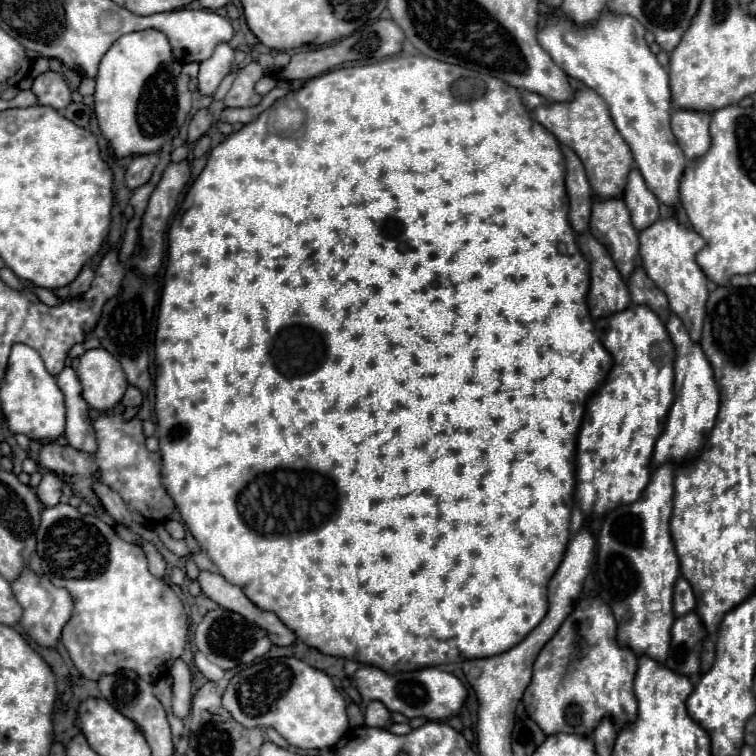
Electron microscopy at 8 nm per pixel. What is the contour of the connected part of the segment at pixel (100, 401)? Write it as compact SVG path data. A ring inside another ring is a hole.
M102 347L86 351L80 357L76 373L82 383L86 403L98 411L108 411L120 403L128 387L120 363L116 363L116 359L112 359L112 355Z

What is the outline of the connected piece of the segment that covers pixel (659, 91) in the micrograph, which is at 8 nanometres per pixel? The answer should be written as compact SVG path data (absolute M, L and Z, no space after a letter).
M604 11L598 19L578 25L568 17L552 13L546 25L538 31L538 43L550 53L564 73L604 97L620 135L632 149L634 161L648 189L658 197L658 201L676 209L678 185L686 159L668 127L668 111L672 111L668 73L656 61L644 33L644 25L630 15L612 15L610 11Z

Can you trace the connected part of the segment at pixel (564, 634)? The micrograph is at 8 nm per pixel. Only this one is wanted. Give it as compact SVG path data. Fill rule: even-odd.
M582 597L576 609L566 617L558 633L544 645L536 659L536 671L524 693L526 713L540 725L546 735L552 733L580 733L590 735L600 719L612 717L616 725L636 719L636 697L633 682L638 667L638 657L630 647L622 647L616 639L618 623L612 609L598 597Z

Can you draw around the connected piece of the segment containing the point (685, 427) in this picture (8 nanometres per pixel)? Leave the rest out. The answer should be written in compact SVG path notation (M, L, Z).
M670 315L670 319L666 321L666 329L676 345L676 363L674 363L676 399L668 413L666 429L660 435L656 449L654 449L654 467L662 465L666 461L682 463L682 461L688 461L694 455L698 455L700 447L706 441L706 435L714 427L716 411L720 405L720 395L718 395L714 375L712 375L712 367L710 367L708 359L704 359L704 351L700 351L700 345L692 343L688 329L684 327L684 323L680 323L680 319L676 319L676 315Z

